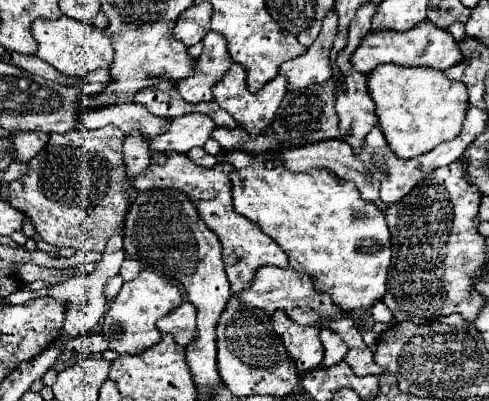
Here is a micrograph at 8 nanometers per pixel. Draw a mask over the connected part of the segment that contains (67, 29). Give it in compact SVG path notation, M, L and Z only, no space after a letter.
M61 16L59 20L35 20L31 34L37 42L37 56L65 76L85 78L97 68L109 68L115 56L111 40L101 28L69 16Z

